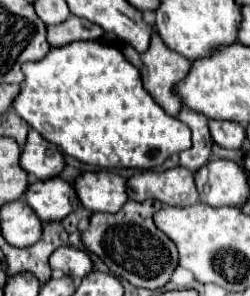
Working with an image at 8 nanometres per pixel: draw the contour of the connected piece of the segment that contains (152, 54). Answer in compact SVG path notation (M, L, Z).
M158 33L152 35L152 45L150 45L148 51L144 51L144 53L136 53L136 49L134 49L130 43L124 43L122 39L114 39L114 45L118 45L120 51L126 55L126 59L132 61L132 63L140 69L142 81L144 81L144 89L156 99L156 103L160 103L160 107L162 107L164 111L168 111L170 115L176 115L176 113L182 109L182 103L180 103L180 99L174 95L174 91L172 91L172 89L174 89L172 83L184 79L184 77L188 75L192 63L190 63L186 57L178 55L176 51L172 51L170 47L166 47L166 43L158 37Z

